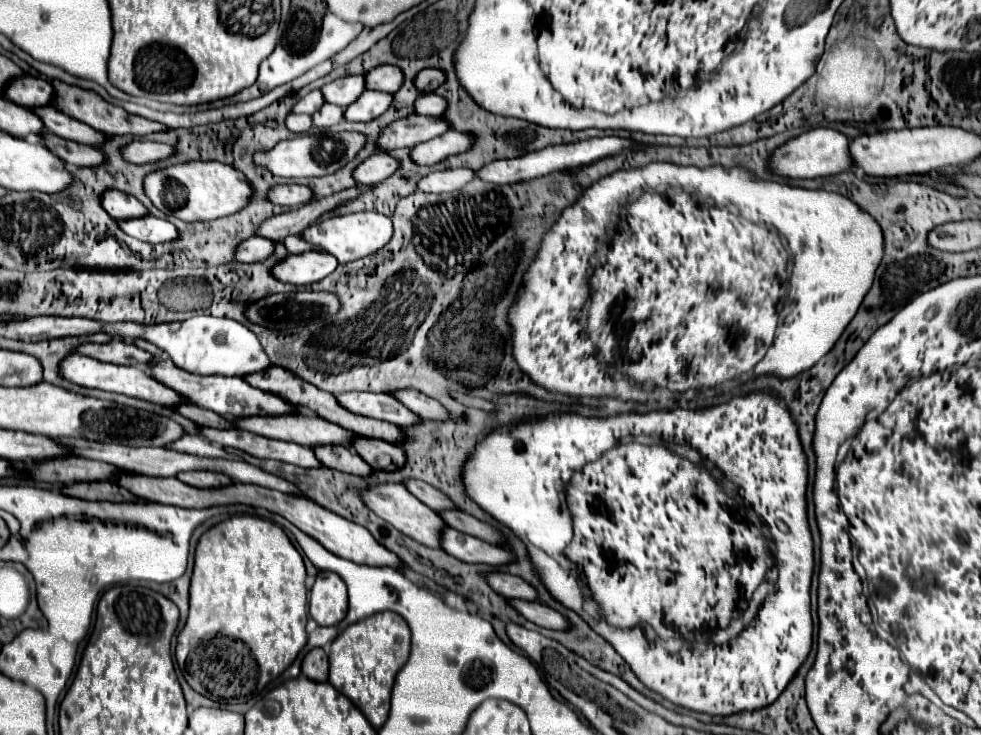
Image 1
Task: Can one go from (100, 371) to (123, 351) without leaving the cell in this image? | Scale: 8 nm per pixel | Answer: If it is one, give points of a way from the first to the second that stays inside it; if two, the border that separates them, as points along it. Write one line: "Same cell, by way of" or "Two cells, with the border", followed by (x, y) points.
Two cells, with the border (76, 353), (84, 354), (85, 356), (96, 358), (101, 362), (108, 362), (111, 364), (125, 366), (145, 366)

